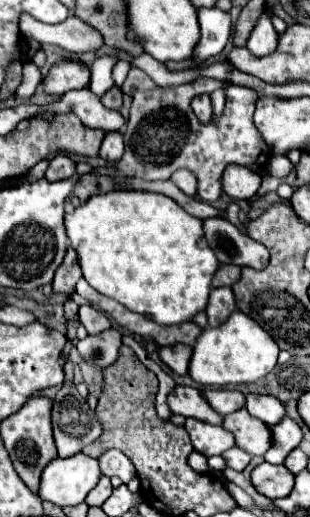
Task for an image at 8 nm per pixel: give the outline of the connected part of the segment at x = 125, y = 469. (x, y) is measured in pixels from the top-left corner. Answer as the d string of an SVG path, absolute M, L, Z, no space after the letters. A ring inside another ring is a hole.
M107 450L103 456L99 456L99 460L101 460L101 472L109 478L117 476L121 478L123 484L127 484L136 477L135 466L119 450Z

